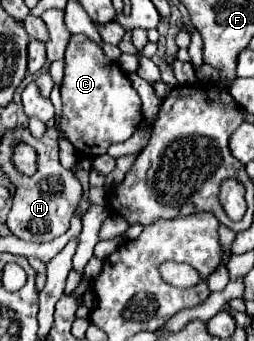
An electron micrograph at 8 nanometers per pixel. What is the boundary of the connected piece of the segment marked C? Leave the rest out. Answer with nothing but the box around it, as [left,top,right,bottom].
[61,35,143,155]

